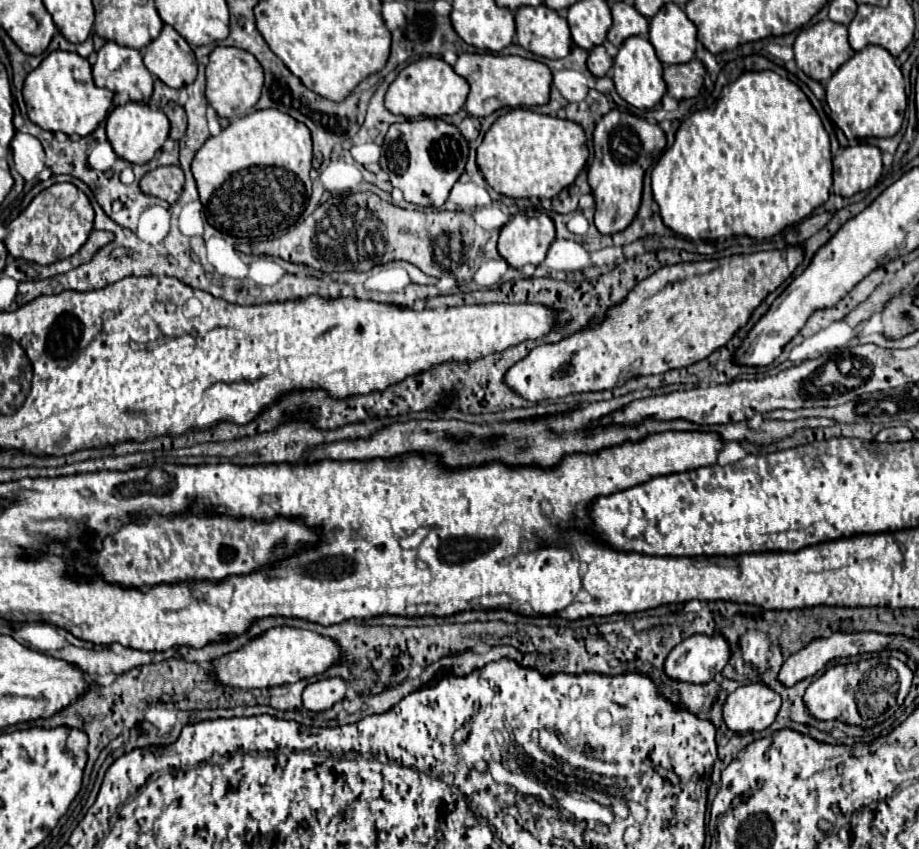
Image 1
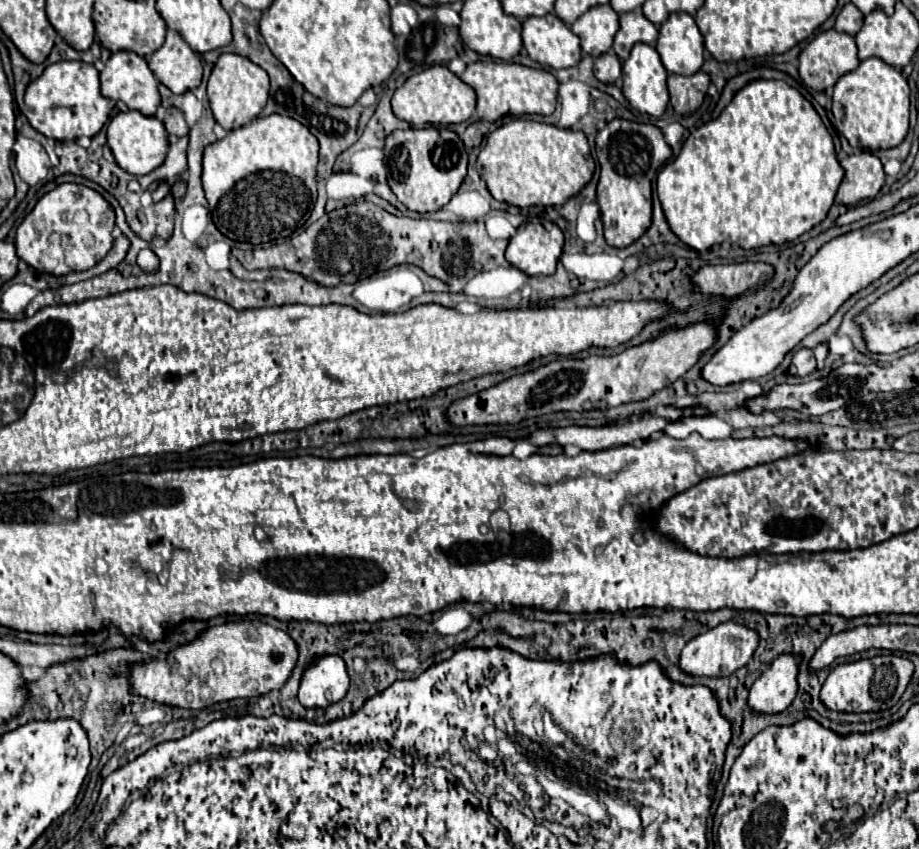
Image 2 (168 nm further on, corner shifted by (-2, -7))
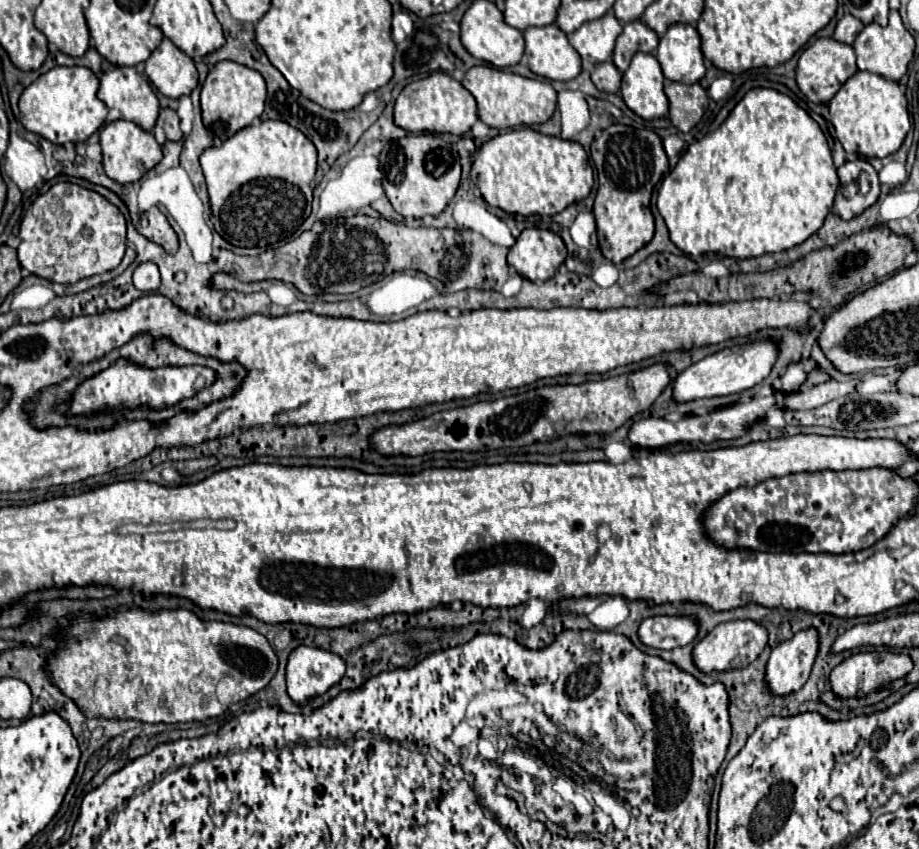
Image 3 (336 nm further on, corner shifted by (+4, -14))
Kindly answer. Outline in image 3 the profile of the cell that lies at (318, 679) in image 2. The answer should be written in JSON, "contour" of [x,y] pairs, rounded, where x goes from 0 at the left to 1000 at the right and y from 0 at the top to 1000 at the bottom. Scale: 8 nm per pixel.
{"contour":[[[323,761],[312,780],[312,815],[330,832],[338,820],[356,815],[373,794],[375,780],[371,773],[349,763]]]}

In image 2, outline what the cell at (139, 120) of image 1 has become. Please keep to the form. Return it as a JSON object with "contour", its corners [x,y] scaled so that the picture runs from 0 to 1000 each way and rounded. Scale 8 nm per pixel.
{"contour":[[[138,131],[127,133],[119,147],[116,147],[116,171],[123,178],[123,185],[132,199],[136,199],[143,206],[158,206],[171,199],[184,178],[182,154],[180,147],[171,138],[160,138],[151,131]]]}

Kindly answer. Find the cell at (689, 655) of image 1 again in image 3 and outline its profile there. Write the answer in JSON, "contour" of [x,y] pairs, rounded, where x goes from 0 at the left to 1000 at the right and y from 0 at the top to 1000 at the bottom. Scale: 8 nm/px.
{"contour":[[[793,730],[780,735],[765,754],[761,754],[754,763],[754,777],[761,789],[798,789],[817,782],[835,759],[835,740],[822,730]]]}

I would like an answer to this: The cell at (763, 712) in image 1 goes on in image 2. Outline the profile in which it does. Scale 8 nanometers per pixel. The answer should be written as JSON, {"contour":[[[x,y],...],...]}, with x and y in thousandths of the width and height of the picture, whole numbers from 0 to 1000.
{"contour":[[[848,771],[815,812],[813,830],[819,840],[845,842],[854,837],[867,816],[869,771]]]}

